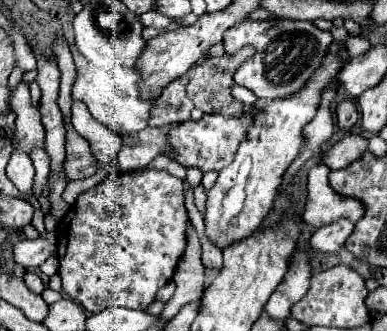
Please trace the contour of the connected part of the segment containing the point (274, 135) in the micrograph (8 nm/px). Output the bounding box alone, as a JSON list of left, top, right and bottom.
[205,42,347,250]

